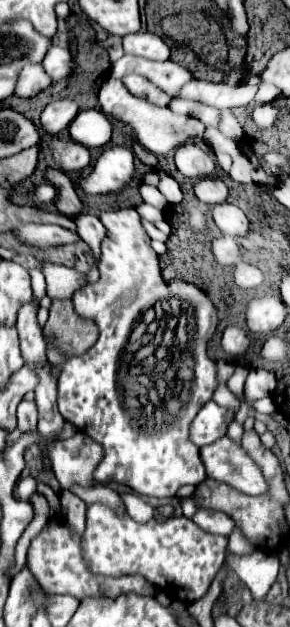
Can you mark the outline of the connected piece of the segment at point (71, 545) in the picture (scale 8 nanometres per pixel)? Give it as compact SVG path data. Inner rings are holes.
M58 521L58 523L48 523L42 533L32 541L28 549L28 565L40 585L48 593L62 593L62 595L72 595L76 599L86 599L86 597L108 597L116 599L124 593L136 593L136 595L156 595L156 587L144 577L132 575L132 577L96 577L88 573L88 567L84 565L82 553L80 553L80 537L72 535L68 525Z

